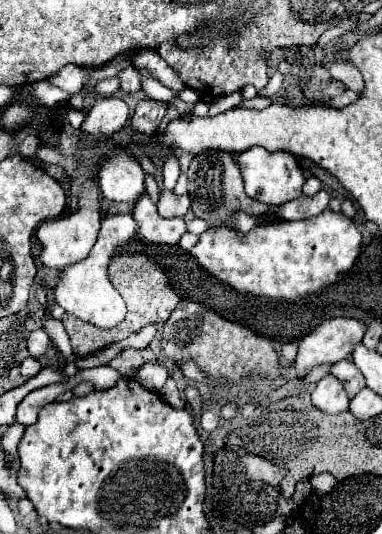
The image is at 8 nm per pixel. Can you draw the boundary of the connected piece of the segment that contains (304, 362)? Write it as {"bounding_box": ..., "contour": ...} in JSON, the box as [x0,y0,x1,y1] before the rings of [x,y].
{"bounding_box":[295,319,365,377],"contour":[[[327,319],[299,341],[295,359],[297,377],[305,377],[313,367],[337,363],[351,355],[353,345],[365,335],[365,323],[357,319]]]}

